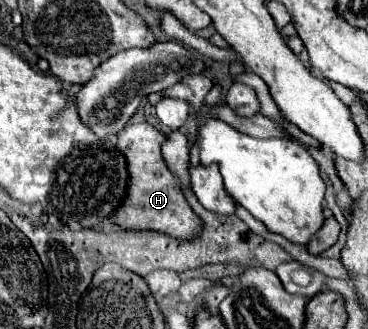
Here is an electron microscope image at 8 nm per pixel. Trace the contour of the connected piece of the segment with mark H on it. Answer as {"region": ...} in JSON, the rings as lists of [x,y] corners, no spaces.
{"region":[[[148,122],[140,124],[126,124],[122,132],[118,132],[116,148],[126,156],[128,170],[130,170],[130,188],[124,204],[116,210],[114,222],[122,228],[132,230],[160,230],[168,232],[170,236],[190,240],[200,234],[202,222],[188,206],[184,194],[178,188],[178,180],[170,174],[166,164],[162,162],[160,144],[166,136],[150,126]]]}

